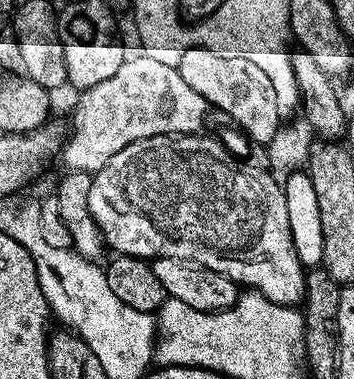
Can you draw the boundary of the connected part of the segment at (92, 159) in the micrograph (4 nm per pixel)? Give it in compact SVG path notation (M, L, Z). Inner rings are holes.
M142 52L136 58L124 57L121 68L109 76L109 80L101 80L93 88L82 91L78 95L79 103L75 106L75 115L69 118L69 133L63 143L61 159L67 170L80 170L94 175L121 148L133 144L137 140L145 140L162 134L198 134L204 129L204 122L209 111L205 96L200 96L194 88L189 88L185 80L181 80L181 72L169 64L161 64L158 60L149 60Z

